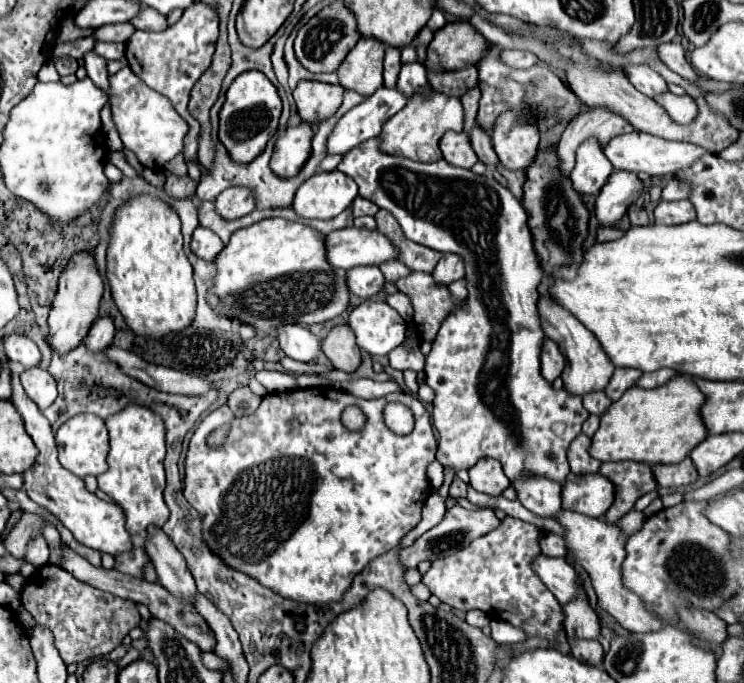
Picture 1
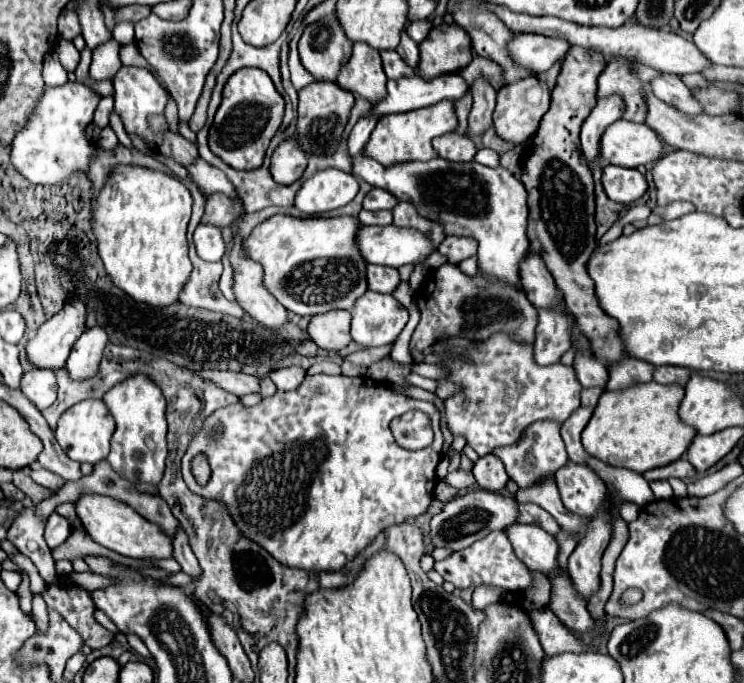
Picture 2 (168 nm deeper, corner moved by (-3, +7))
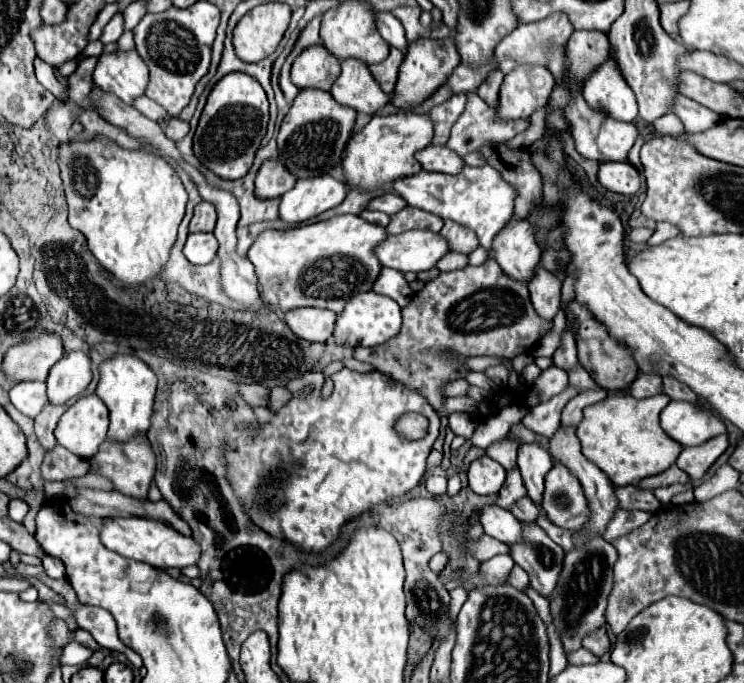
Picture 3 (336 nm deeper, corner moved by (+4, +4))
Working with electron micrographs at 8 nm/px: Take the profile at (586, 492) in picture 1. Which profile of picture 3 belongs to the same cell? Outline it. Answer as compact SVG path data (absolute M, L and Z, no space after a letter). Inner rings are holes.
M555 463L545 477L541 509L555 525L571 531L579 531L589 517L587 499L577 477L561 463Z

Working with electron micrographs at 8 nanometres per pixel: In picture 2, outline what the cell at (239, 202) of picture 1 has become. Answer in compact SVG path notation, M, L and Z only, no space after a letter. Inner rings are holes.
M212 194L206 198L206 210L202 216L202 224L212 224L216 228L224 228L234 222L234 218L242 212L238 200L230 200L224 194Z

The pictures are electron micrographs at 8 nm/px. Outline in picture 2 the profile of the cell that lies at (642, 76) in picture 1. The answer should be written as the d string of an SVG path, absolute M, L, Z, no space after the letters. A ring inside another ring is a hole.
M662 74L656 80L652 80L650 86L656 98L678 108L680 112L692 116L704 114L704 108L700 108L698 100L692 96L692 90L676 74Z

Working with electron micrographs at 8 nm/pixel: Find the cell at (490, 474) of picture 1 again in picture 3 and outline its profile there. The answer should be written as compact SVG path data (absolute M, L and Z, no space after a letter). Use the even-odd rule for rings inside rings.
M487 455L475 459L467 475L469 475L469 487L477 495L495 495L499 493L505 481L505 469Z

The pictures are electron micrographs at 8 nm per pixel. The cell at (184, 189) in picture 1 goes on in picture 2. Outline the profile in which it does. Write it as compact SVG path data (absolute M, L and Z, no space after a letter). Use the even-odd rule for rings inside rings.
M168 130L166 136L164 136L164 144L160 146L160 152L174 158L176 162L180 164L186 164L190 162L192 158L196 160L198 156L198 150L196 150L196 144L190 142L190 140L184 140L184 136Z

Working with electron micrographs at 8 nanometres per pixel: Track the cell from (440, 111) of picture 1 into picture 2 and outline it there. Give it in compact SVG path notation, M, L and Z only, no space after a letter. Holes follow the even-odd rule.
M442 100L434 106L410 110L406 114L386 114L378 120L376 128L370 134L370 140L364 146L364 154L372 156L376 162L384 166L412 162L412 160L432 160L436 158L436 152L432 148L432 138L442 136L446 132L452 132L456 128L456 114L450 100Z

